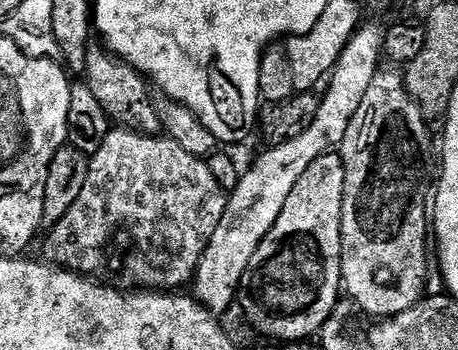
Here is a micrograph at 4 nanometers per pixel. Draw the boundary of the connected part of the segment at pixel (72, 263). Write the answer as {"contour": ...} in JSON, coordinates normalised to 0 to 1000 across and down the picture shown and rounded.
{"contour":[[[264,363],[242,366],[240,383],[227,397],[227,409],[218,409],[218,431],[210,431],[194,451],[197,474],[192,477],[192,511],[183,511],[183,537],[175,543],[175,557],[166,569],[166,580],[157,580],[157,591],[148,591],[148,603],[140,603],[140,626],[131,626],[131,637],[107,646],[100,680],[94,674],[92,723],[90,731],[98,737],[107,754],[122,757],[131,769],[148,769],[155,780],[177,780],[181,786],[205,786],[205,777],[221,763],[223,709],[240,689],[240,674],[264,649],[273,631],[288,631],[284,654],[284,677],[288,694],[297,703],[290,711],[279,746],[288,757],[275,783],[262,783],[251,803],[245,803],[247,823],[260,826],[266,834],[286,834],[299,817],[310,826],[325,826],[347,834],[378,834],[389,831],[395,814],[413,817],[424,800],[424,777],[432,771],[432,751],[441,737],[441,720],[454,706],[454,694],[463,683],[463,671],[472,660],[472,649],[480,637],[480,626],[493,600],[493,580],[498,571],[498,551],[485,540],[474,520],[469,503],[456,489],[452,463],[443,451],[428,443],[410,443],[410,431],[402,431],[402,420],[393,420],[393,409],[371,400],[360,386],[341,391],[325,391],[312,380],[299,380],[286,369],[271,369]]]}

